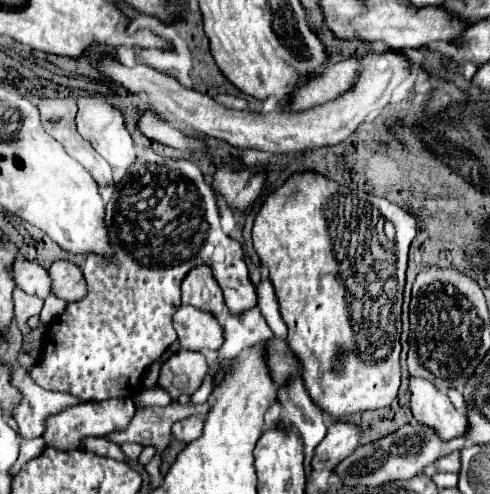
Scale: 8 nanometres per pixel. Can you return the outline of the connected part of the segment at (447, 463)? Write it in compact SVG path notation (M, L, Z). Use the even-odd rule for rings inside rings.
M452 452L452 454L436 460L432 466L436 468L436 472L458 472L460 470L460 456L458 456L458 452Z

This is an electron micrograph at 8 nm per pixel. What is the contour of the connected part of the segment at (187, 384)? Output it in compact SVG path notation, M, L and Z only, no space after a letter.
M180 348L162 364L158 384L172 396L172 402L178 402L180 394L192 396L200 388L206 374L206 358L200 352Z

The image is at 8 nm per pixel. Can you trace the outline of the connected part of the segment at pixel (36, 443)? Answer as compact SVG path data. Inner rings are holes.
M36 438L36 440L22 440L20 444L20 456L16 460L16 464L12 466L12 474L16 476L16 472L20 470L20 466L26 464L26 460L34 460L42 450L46 448L44 438Z

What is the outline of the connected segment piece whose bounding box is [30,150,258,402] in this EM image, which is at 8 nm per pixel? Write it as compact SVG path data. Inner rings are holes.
M144 150L136 164L132 164L126 176L114 186L114 196L106 206L106 224L110 242L116 248L116 258L112 262L102 260L100 256L86 258L82 272L88 284L88 296L68 304L50 324L40 360L30 370L32 380L42 388L78 396L82 402L128 398L142 388L144 370L176 340L172 314L180 308L180 282L190 268L198 264L212 266L230 314L242 314L258 306L256 288L250 282L242 246L222 232L216 192L204 182L202 172L194 162L172 160L152 150Z

